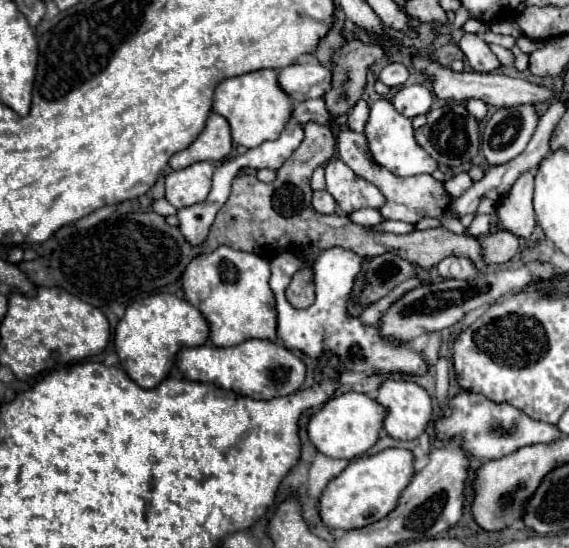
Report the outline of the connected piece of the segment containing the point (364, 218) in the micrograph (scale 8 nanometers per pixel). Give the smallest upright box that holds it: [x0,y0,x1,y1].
[348,208,382,226]

